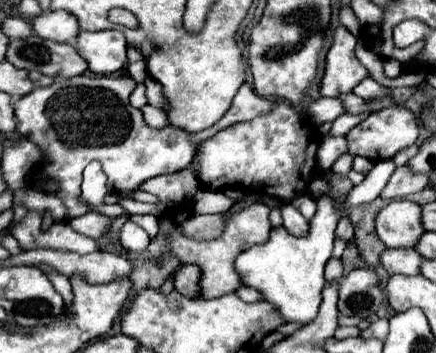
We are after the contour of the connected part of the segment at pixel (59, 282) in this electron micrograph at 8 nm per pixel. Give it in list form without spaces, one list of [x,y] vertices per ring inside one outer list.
[[[39,266],[39,268],[43,268],[47,274],[49,274],[49,278],[51,278],[51,282],[53,282],[53,286],[55,286],[55,290],[65,298],[65,304],[71,304],[73,302],[73,292],[71,292],[71,282],[67,280],[67,278],[63,278],[61,274],[51,274],[51,270],[47,270],[45,266]]]

